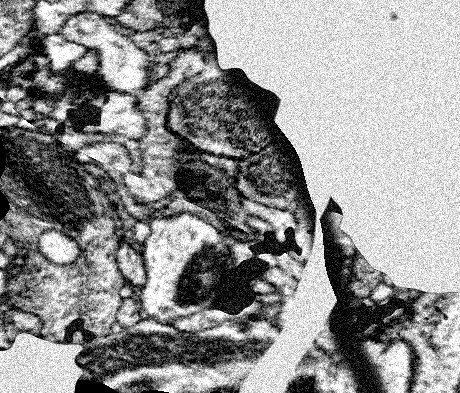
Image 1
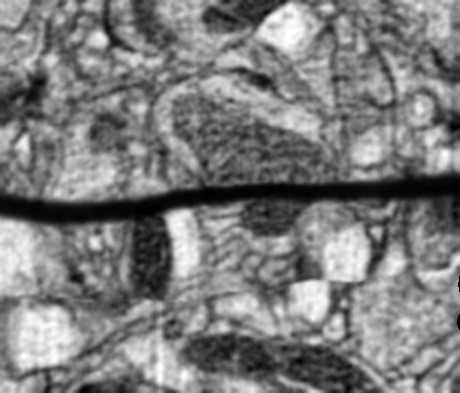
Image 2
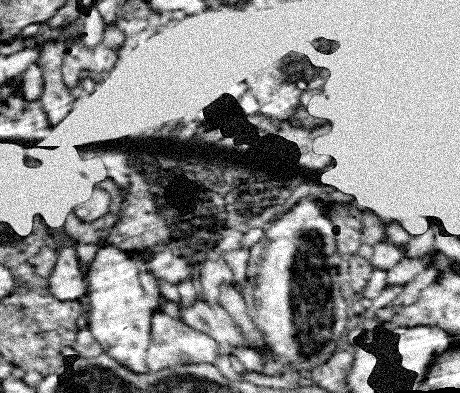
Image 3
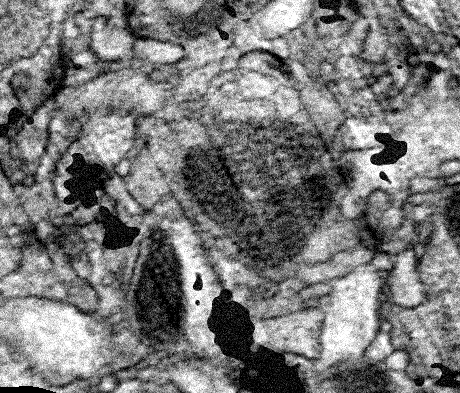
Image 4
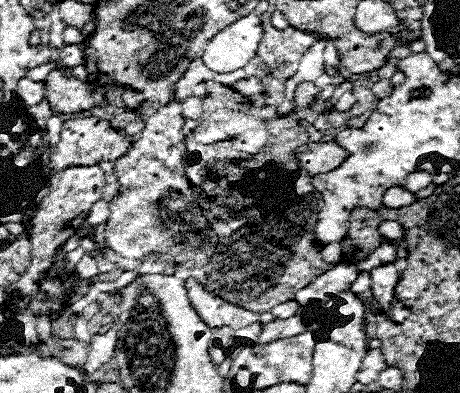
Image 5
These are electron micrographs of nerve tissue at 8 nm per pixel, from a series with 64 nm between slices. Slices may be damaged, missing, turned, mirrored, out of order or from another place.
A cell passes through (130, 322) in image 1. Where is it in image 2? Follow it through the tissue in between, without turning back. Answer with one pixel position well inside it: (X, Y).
(335, 328)

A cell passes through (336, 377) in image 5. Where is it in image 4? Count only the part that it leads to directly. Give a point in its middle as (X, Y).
(350, 307)

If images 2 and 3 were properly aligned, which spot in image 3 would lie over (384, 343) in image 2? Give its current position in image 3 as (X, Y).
(37, 350)

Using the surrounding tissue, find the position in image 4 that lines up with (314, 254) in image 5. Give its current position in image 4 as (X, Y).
(335, 229)

